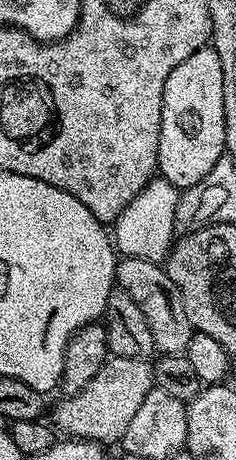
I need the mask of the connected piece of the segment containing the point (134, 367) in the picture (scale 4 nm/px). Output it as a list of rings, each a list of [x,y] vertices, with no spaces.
[[[109,356],[98,375],[94,375],[94,379],[90,379],[90,383],[86,383],[78,395],[61,400],[60,410],[54,420],[55,428],[69,438],[81,441],[119,442],[126,427],[130,427],[130,419],[134,419],[138,407],[142,407],[142,399],[146,399],[152,388],[152,365],[147,360]]]

